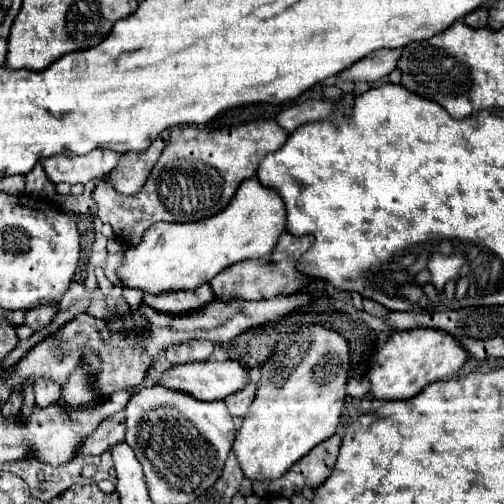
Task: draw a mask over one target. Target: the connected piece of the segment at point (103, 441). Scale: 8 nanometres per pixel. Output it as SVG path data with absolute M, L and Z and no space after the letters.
M106 418L92 436L84 438L84 442L78 446L78 456L100 456L104 452L110 452L112 446L120 444L124 440L124 420L118 418Z

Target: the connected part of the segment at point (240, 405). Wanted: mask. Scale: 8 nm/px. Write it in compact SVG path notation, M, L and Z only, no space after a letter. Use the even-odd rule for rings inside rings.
M250 384L244 390L240 390L240 394L232 394L232 398L226 398L224 402L226 402L232 416L244 418L248 414L248 408L250 408L254 396L256 396L256 386Z

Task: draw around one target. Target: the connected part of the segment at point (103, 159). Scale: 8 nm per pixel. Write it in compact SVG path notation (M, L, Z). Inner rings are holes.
M92 150L86 156L72 156L72 154L58 154L56 158L46 158L42 162L44 172L50 182L60 184L86 184L90 180L100 180L104 174L116 168L120 154L112 150Z

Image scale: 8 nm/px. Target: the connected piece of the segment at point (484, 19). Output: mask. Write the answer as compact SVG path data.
M478 8L478 10L474 10L472 14L468 14L468 16L464 18L464 22L466 22L468 26L472 26L472 28L482 28L482 26L486 26L486 24L488 24L488 8Z

